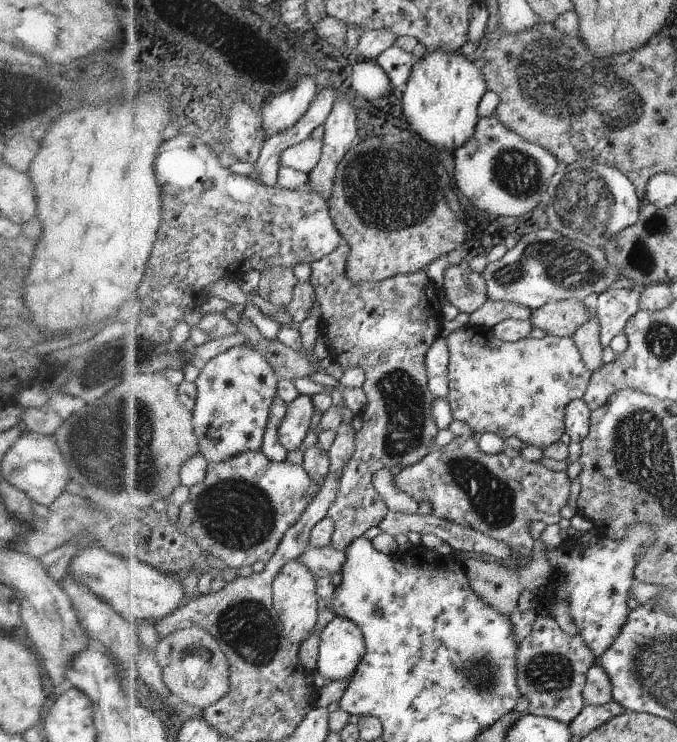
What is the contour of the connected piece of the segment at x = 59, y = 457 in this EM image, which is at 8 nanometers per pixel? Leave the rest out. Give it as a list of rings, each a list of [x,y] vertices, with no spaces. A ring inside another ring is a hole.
[[[29,431],[3,457],[1,476],[27,494],[34,503],[49,507],[72,479],[62,451],[49,435]]]

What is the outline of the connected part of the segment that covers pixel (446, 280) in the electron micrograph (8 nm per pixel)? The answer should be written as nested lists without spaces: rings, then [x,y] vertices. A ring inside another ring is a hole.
[[[464,258],[444,271],[441,294],[459,312],[472,314],[488,300],[487,284],[484,275],[472,271],[468,263],[468,258]]]

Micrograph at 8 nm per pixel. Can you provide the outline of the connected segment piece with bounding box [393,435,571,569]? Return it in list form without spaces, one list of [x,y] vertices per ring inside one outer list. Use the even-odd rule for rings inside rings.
[[[466,435],[457,437],[444,447],[435,448],[413,465],[401,468],[401,471],[393,476],[393,483],[396,488],[416,502],[420,503],[423,500],[430,502],[431,514],[434,516],[462,526],[469,526],[476,532],[484,533],[491,539],[506,544],[512,555],[497,562],[510,569],[518,567],[521,558],[532,555],[534,539],[529,533],[530,521],[536,519],[544,521],[546,525],[560,521],[560,510],[567,504],[571,484],[564,471],[549,470],[538,461],[528,461],[522,455],[510,458],[503,452],[484,453],[480,451],[472,436]]]

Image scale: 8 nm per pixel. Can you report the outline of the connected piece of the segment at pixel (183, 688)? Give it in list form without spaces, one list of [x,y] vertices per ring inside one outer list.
[[[192,626],[187,629],[178,629],[176,632],[169,633],[167,637],[156,638],[153,641],[159,663],[163,666],[163,677],[180,698],[207,709],[231,691],[231,664],[227,655],[228,650],[221,647],[219,640],[210,631],[200,626]]]

